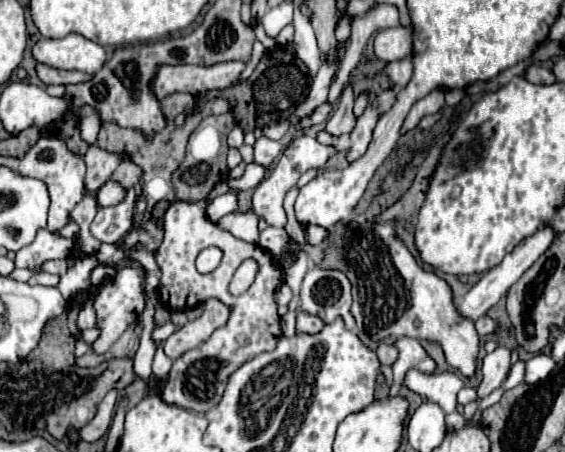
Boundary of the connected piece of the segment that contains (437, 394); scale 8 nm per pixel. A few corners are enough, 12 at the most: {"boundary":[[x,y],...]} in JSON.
{"boundary":[[408,371],[404,387],[454,413],[464,379],[452,373],[422,377]]}

